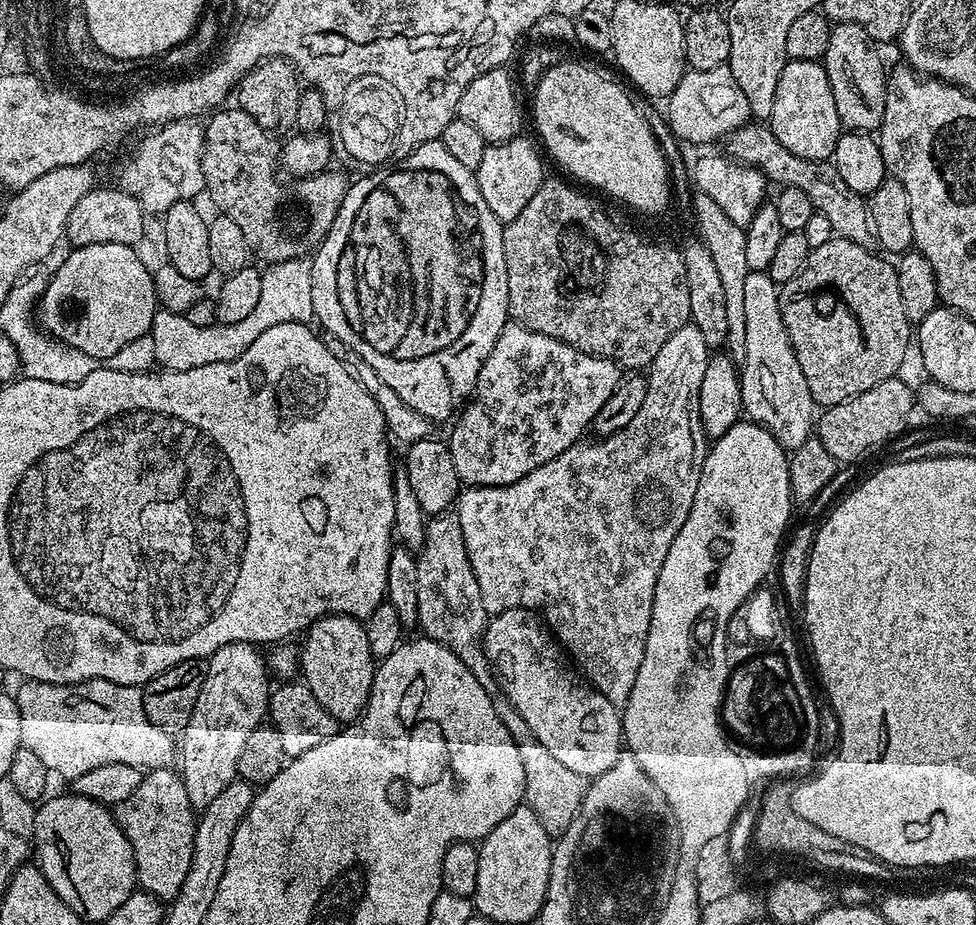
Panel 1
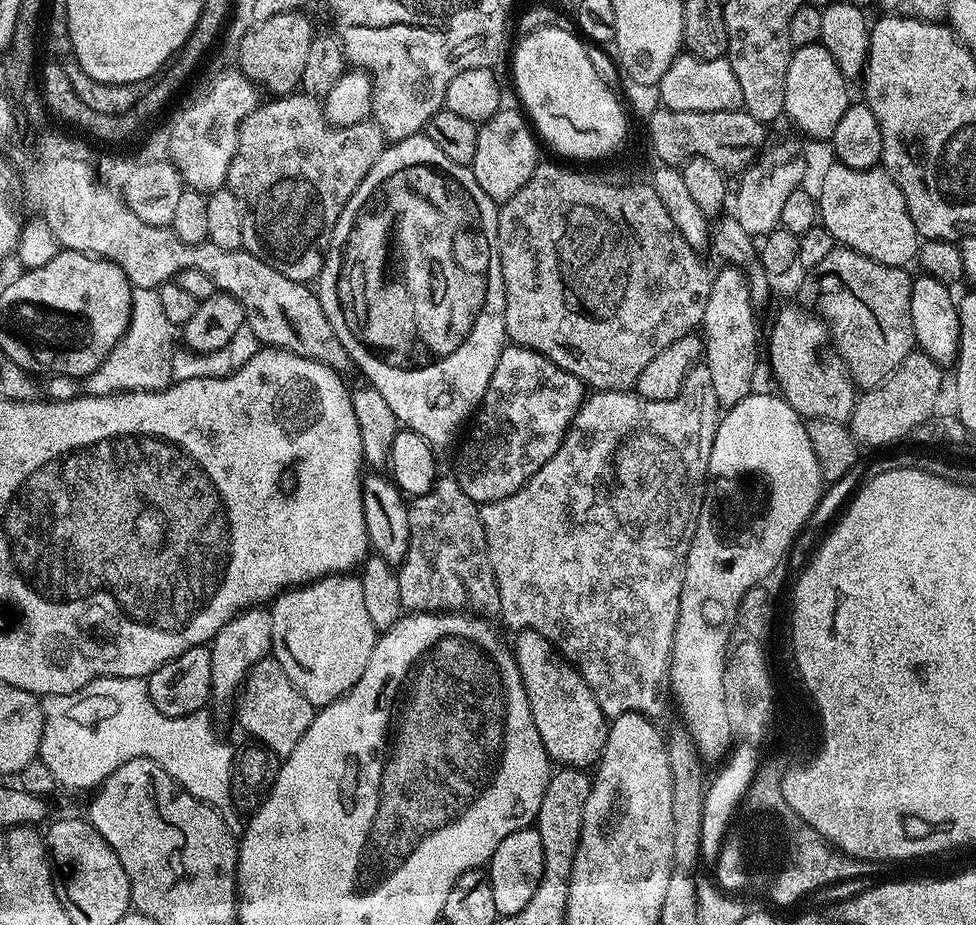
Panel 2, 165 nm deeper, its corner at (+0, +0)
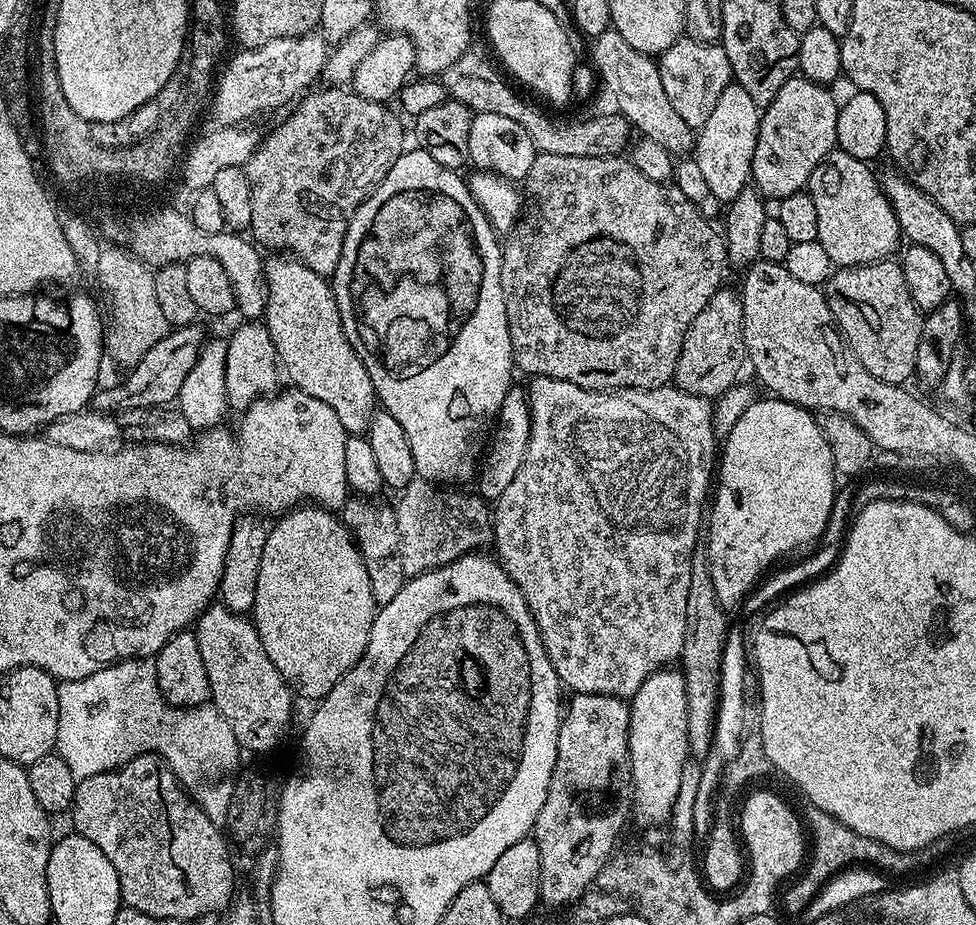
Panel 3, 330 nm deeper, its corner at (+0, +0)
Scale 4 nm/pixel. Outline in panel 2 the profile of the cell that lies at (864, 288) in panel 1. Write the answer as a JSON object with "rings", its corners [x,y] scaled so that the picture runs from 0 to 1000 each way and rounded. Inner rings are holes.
{"rings":[[[855,266],[838,288],[827,295],[824,303],[824,320],[827,332],[847,351],[848,362],[869,400],[869,405],[882,421],[888,422],[906,414],[914,402],[936,378],[939,362],[932,344],[932,322],[935,299],[929,289],[913,290],[895,283],[883,275],[864,266]]]}

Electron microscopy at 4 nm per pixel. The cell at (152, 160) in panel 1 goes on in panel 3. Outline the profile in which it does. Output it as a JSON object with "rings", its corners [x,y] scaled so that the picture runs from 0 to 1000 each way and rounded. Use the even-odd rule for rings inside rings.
{"rings":[[[323,34],[315,35],[313,39],[281,41],[263,52],[246,54],[231,71],[230,79],[227,74],[219,91],[221,125],[225,129],[224,133],[230,136],[242,136],[247,132],[258,132],[261,125],[266,125],[278,117],[287,117],[299,107],[302,109],[323,92],[320,90],[324,85],[329,85],[336,68],[337,55],[336,44]]]}

